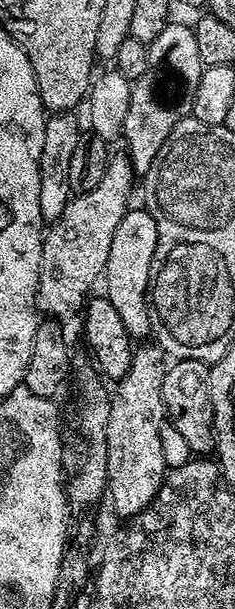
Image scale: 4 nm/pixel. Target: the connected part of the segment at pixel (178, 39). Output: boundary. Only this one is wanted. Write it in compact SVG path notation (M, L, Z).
M171 23L155 35L155 39L148 42L149 62L147 71L138 81L132 82L131 103L127 103L127 119L123 123L123 142L125 141L124 152L127 154L130 163L133 165L133 172L137 175L144 175L155 163L155 155L159 155L159 147L167 143L167 135L184 119L193 112L195 103L195 91L199 91L199 79L203 68L199 59L199 42L193 34L193 25L177 25Z

